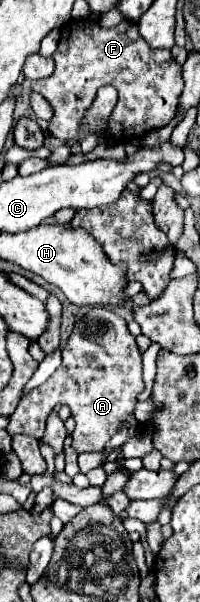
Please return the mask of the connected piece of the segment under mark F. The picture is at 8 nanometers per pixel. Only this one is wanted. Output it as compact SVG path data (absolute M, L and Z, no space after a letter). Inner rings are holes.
M71 20L61 28L61 38L55 50L55 74L31 84L55 110L47 126L47 134L69 142L79 136L79 122L85 110L95 100L101 86L111 84L119 92L119 102L109 118L113 140L129 142L149 130L163 128L177 112L183 92L181 66L171 58L169 50L153 50L139 34L137 22L121 22L113 28L101 28L94 20Z

